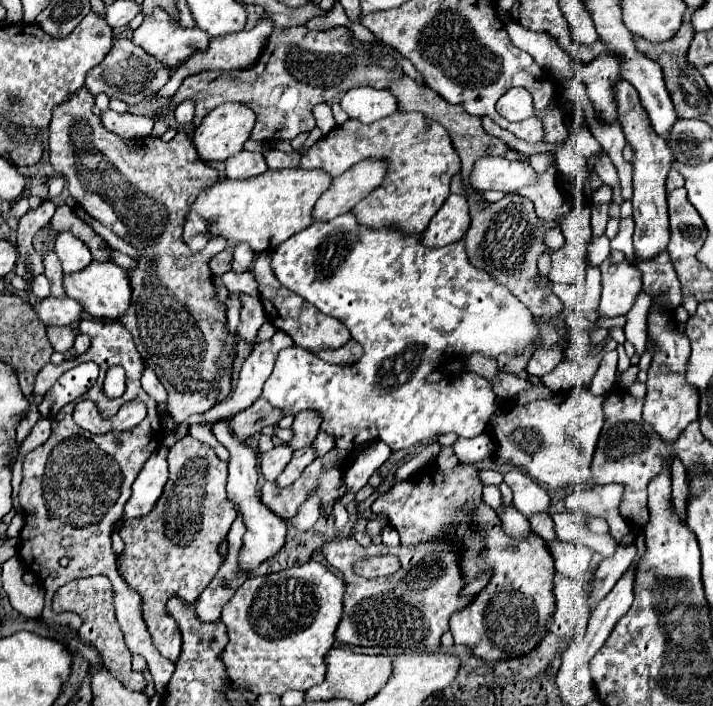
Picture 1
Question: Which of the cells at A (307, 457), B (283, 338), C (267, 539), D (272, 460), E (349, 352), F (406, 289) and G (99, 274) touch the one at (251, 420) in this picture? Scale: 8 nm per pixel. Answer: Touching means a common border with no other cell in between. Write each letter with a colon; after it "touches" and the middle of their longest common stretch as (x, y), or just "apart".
A: apart
B: touches (244, 408)
C: touches (233, 433)
D: apart
E: apart
F: touches (271, 405)
G: apart

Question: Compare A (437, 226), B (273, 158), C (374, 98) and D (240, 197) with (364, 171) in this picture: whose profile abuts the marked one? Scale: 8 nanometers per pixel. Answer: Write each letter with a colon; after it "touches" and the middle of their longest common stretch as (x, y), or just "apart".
A: apart
B: apart
C: apart
D: touches (319, 198)

